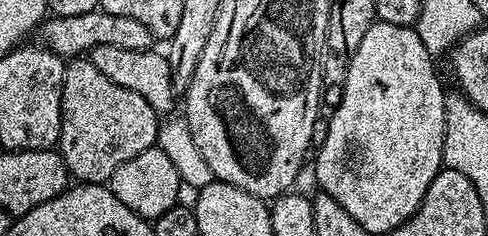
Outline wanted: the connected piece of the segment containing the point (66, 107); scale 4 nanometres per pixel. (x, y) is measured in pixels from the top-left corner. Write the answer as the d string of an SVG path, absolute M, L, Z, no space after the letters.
M73 59L65 66L61 96L61 140L59 152L69 168L70 178L87 185L103 185L119 163L135 159L157 144L159 115L135 91L111 83L87 59Z

